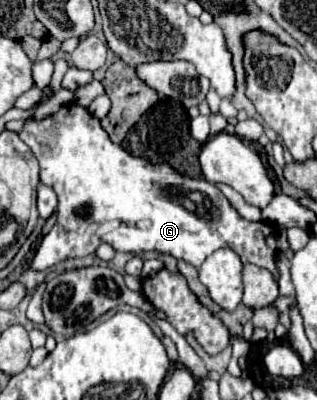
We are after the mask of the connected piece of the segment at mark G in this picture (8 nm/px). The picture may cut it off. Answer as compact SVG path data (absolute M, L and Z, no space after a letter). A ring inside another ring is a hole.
M71 102L61 106L55 114L45 116L43 120L27 118L23 130L19 132L21 140L33 150L35 158L41 164L41 182L51 186L59 196L57 206L57 222L51 232L43 238L33 262L31 270L47 270L49 266L71 258L71 256L87 256L93 254L99 242L109 242L119 252L147 252L157 250L163 254L171 254L177 260L185 260L193 266L201 266L203 260L219 248L235 250L243 262L253 262L257 266L267 268L277 278L275 268L275 228L265 222L249 222L237 214L237 210L229 204L223 192L209 184L207 180L199 178L193 180L189 176L179 174L169 164L151 164L149 160L131 156L123 146L115 146L109 134L103 130L101 120L89 114L87 108ZM173 194L183 196L189 202L189 210L183 202L177 202Z

